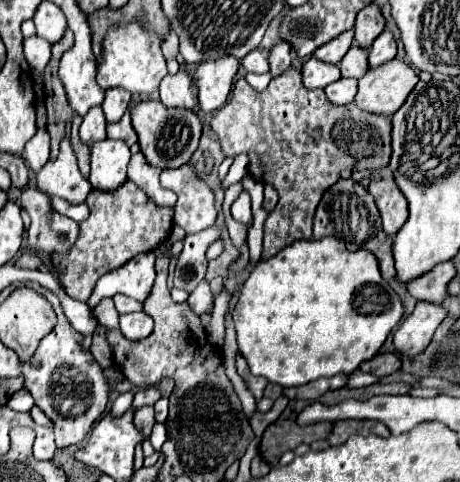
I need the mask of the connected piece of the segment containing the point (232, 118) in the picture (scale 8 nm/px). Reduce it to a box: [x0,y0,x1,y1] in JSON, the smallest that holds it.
[211,68,391,260]

